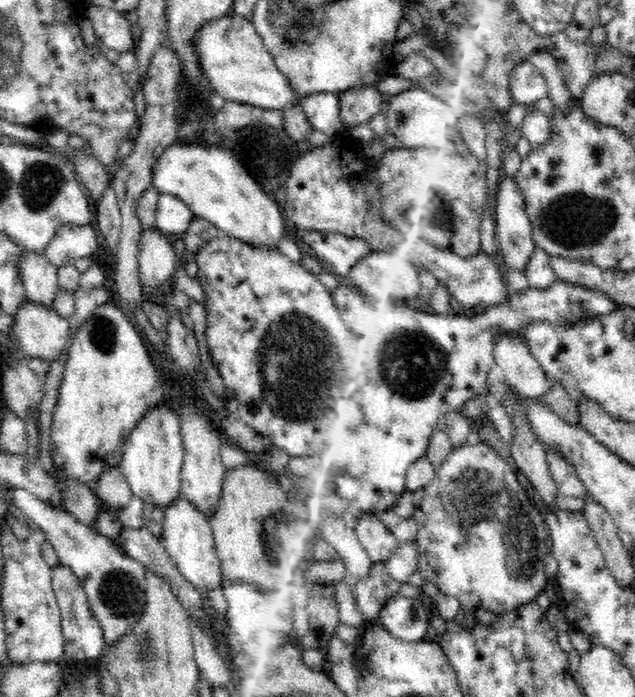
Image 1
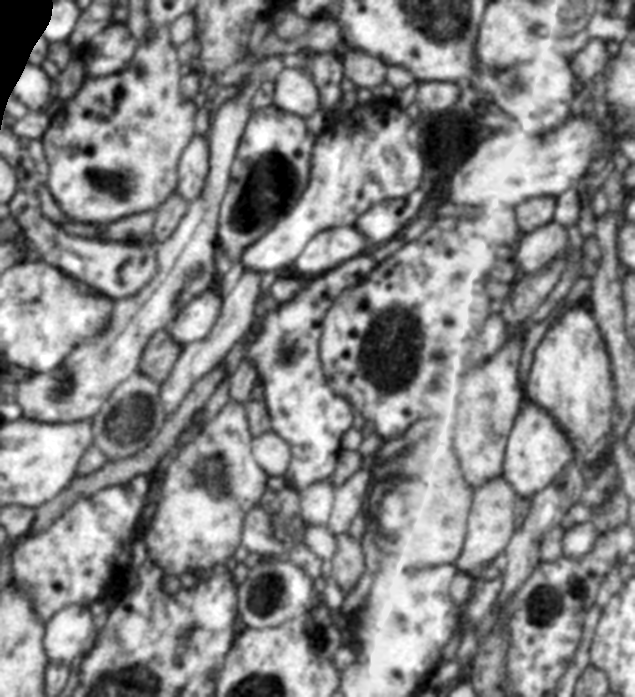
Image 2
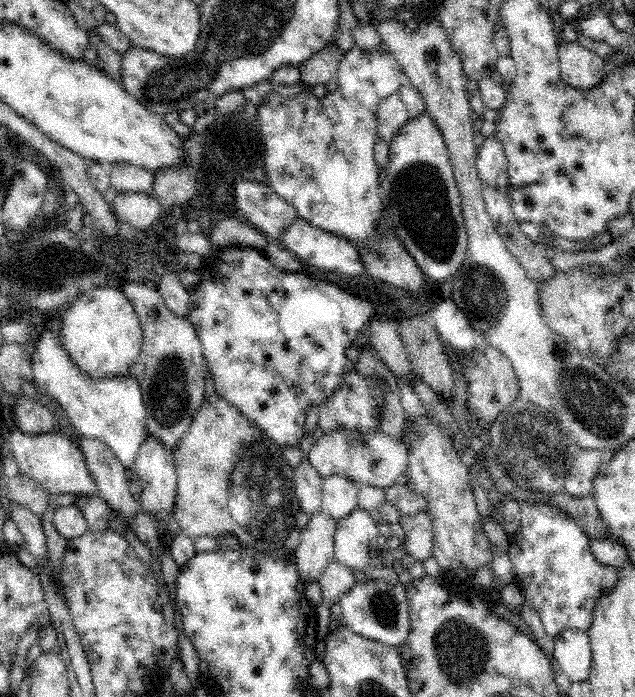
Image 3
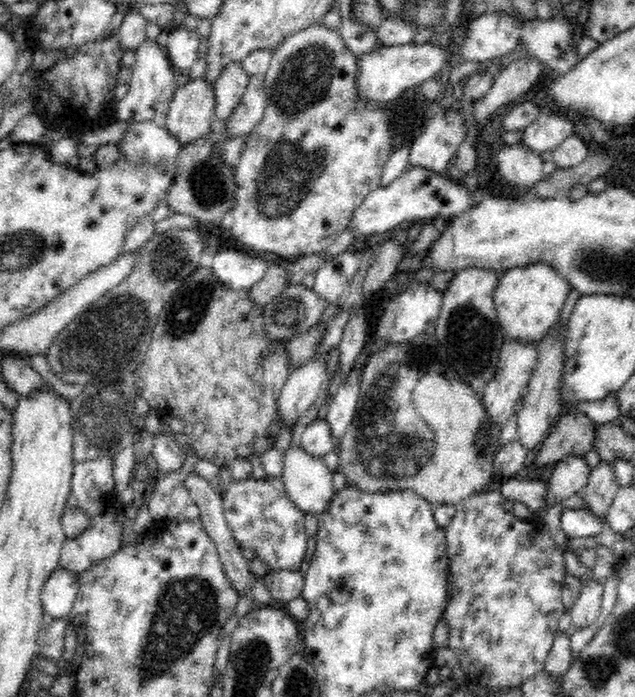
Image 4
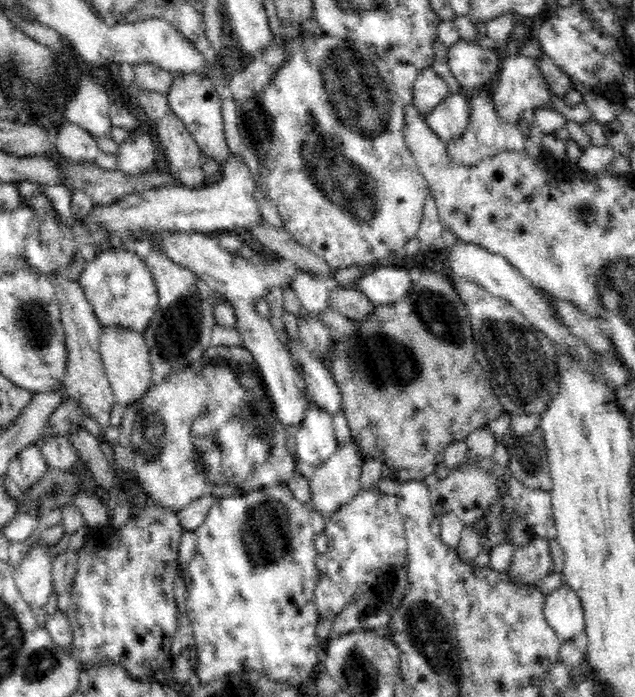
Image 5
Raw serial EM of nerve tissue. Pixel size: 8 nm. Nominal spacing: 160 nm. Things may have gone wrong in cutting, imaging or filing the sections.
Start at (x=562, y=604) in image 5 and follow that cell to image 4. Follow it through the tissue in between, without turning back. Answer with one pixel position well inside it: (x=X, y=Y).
(x=59, y=590)

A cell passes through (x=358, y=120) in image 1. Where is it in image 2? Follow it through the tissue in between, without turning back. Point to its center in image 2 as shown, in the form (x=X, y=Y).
(x=366, y=72)

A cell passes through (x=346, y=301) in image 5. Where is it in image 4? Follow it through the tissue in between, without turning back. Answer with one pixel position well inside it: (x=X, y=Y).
(x=274, y=281)

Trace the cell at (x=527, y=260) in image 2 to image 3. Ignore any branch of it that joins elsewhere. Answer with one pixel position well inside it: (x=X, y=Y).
(x=140, y=209)

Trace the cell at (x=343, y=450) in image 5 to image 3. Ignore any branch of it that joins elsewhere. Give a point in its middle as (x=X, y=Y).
(x=317, y=550)

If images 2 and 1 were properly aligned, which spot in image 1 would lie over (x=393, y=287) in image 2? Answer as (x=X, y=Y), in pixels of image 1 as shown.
(x=302, y=306)

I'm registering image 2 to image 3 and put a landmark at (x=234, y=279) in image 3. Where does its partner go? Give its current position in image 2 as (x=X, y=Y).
(x=443, y=273)

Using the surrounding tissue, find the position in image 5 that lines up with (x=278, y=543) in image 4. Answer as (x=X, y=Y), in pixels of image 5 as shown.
(x=351, y=565)

